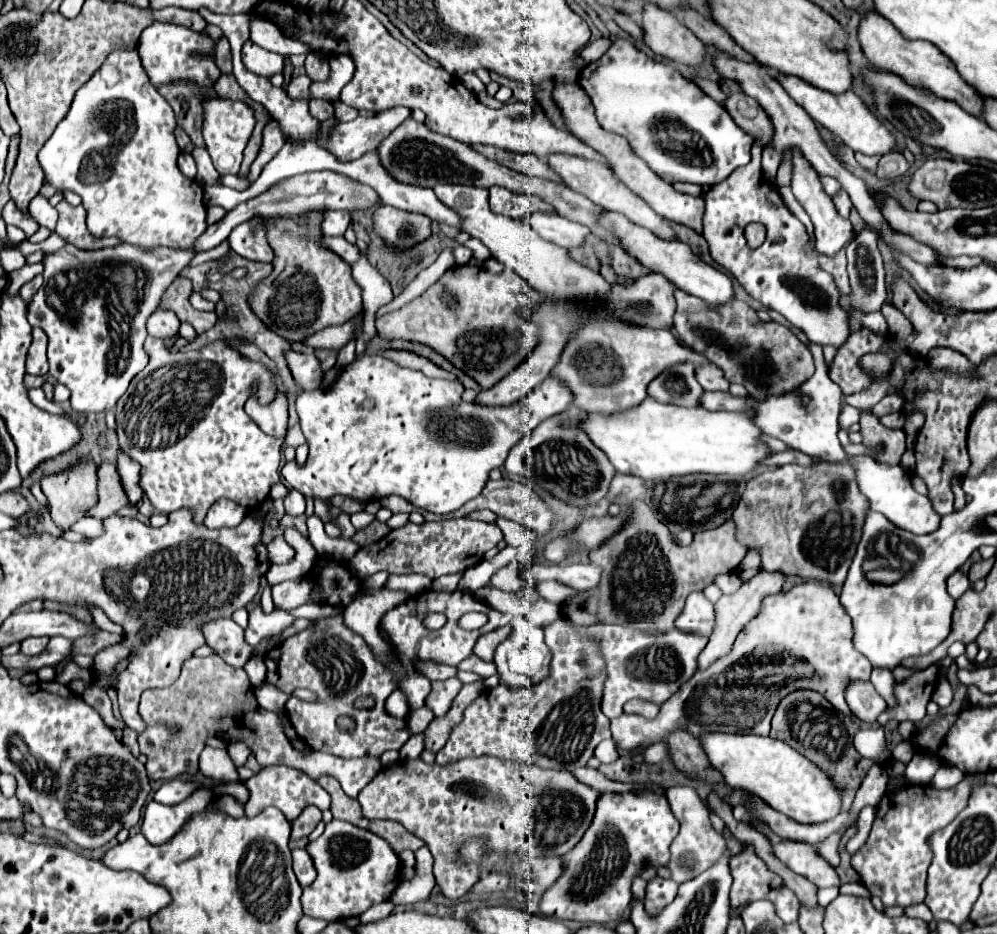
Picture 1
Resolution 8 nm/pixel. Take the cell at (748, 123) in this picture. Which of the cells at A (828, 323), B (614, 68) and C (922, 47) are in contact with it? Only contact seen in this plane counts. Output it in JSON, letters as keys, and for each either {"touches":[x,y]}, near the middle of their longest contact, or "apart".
{"A":{"touches":[759,143]},"B":{"touches":[737,124]},"C":"apart"}

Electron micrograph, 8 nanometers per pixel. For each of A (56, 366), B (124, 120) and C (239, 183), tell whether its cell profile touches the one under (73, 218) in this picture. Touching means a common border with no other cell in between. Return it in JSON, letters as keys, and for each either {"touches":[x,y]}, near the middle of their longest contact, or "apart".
{"A":{"touches":[92,249]},"B":{"touches":[91,232]},"C":"apart"}

